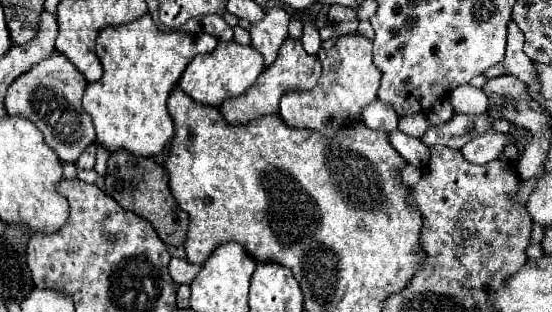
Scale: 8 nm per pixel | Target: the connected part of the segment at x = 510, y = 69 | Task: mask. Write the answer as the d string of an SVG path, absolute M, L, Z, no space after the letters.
M511 20L509 22L509 34L507 34L507 54L499 64L491 66L485 72L485 76L495 78L495 76L503 76L503 74L513 74L523 82L531 82L535 76L535 68L533 68L531 58L525 56L523 44L525 44L525 36L519 30L519 26Z

